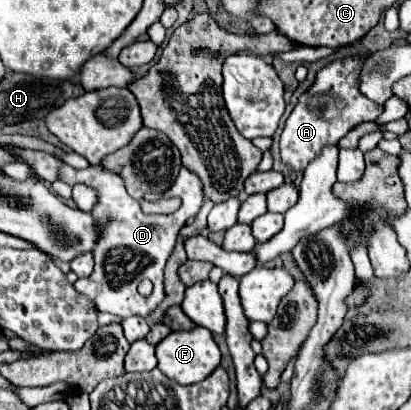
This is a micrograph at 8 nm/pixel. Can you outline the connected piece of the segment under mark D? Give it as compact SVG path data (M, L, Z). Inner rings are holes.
M62 165L58 171L58 177L70 187L76 183L82 183L92 187L98 193L98 201L92 207L92 217L102 227L96 239L96 245L92 249L92 255L96 257L96 267L90 277L78 279L74 283L76 291L82 295L88 295L96 303L98 311L106 311L124 319L132 315L142 315L142 317L150 315L158 307L158 303L164 299L162 271L174 249L176 235L186 225L186 221L198 213L204 201L200 179L182 167L172 189L168 189L168 193L162 195L162 197L180 197L182 207L172 215L146 215L140 209L140 201L130 199L130 195L126 193L122 179L116 177L116 173L112 171L100 169L100 165L90 165L84 171L78 171L70 165ZM142 279L150 279L154 285L150 297L142 297L136 291Z

